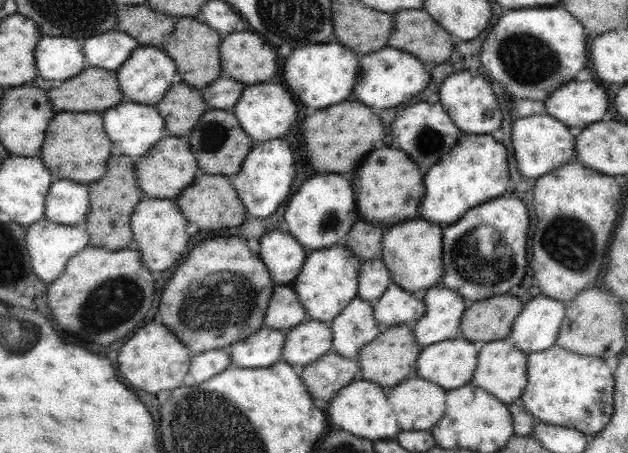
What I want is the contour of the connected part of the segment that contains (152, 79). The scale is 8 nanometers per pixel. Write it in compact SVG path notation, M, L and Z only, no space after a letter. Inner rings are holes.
M151 46L134 48L129 58L114 73L124 100L147 106L155 106L167 92L169 85L177 80L173 61L161 48Z

